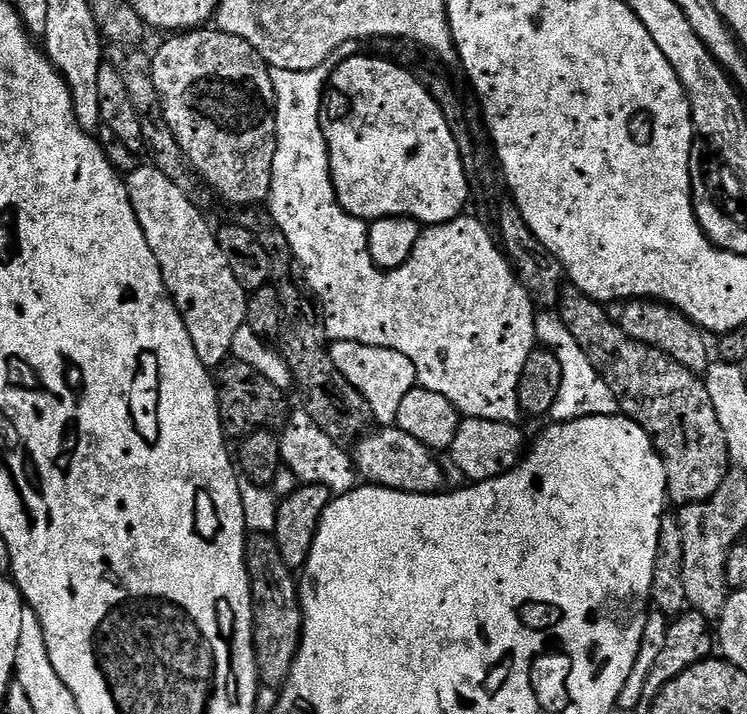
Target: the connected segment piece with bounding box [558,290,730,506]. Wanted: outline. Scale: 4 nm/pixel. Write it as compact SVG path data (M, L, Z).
M575 290L565 291L558 301L561 322L613 392L619 411L652 437L666 470L669 501L683 506L710 499L728 476L730 457L703 379L666 354L634 342L604 312L605 305Z

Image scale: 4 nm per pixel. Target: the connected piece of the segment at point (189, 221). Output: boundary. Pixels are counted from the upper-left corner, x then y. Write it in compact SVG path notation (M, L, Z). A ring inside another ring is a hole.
M141 166L133 172L127 173L126 187L130 206L142 226L142 234L154 254L154 258L160 267L160 273L164 279L164 285L168 288L168 295L176 304L180 312L182 322L190 334L190 342L194 342L194 350L205 368L215 370L229 359L232 351L232 339L234 334L245 327L248 319L249 293L234 278L234 270L230 270L230 262L226 262L226 254L216 241L214 228L204 221L204 216L195 208L193 197L190 197L178 187L162 170L154 166Z

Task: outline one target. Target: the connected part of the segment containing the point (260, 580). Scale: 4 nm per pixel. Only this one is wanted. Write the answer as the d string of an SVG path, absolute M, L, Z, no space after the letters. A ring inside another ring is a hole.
M249 535L244 558L248 562L248 577L252 583L252 641L256 647L258 680L263 687L265 684L276 690L287 681L296 661L296 652L300 649L304 613L300 610L298 580L293 569L282 562L282 554L271 535Z

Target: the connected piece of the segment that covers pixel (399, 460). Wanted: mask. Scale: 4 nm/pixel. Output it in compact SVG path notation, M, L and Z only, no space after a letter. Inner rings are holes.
M384 426L376 431L380 432L369 431L361 435L354 444L355 471L361 477L364 475L369 485L421 494L436 494L441 491L440 483L444 480L444 472L432 461L433 453L422 442L410 438L410 434L395 426Z

